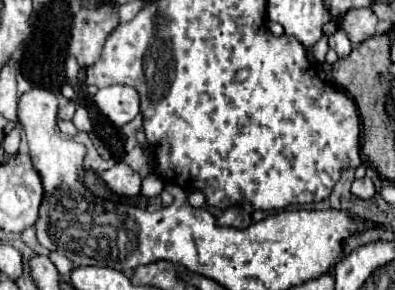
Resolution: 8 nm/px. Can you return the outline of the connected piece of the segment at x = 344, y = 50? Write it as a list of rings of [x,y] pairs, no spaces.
[[[337,29],[337,33],[331,35],[331,37],[337,39],[337,55],[339,55],[339,57],[347,57],[352,51],[352,44],[351,41],[347,39],[347,35],[345,35],[341,29]]]

